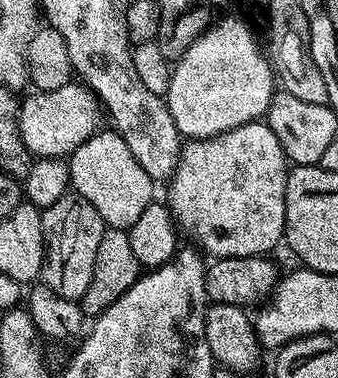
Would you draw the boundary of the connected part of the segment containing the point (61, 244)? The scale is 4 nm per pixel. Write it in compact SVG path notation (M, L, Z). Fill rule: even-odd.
M73 190L63 194L57 202L52 202L52 206L41 209L41 213L46 243L46 263L42 265L41 279L52 290L56 290L60 298L81 301L82 295L88 290L88 282L92 282L92 270L96 266L96 250L100 250L100 238L104 231L100 214L96 214L92 202L88 202Z

